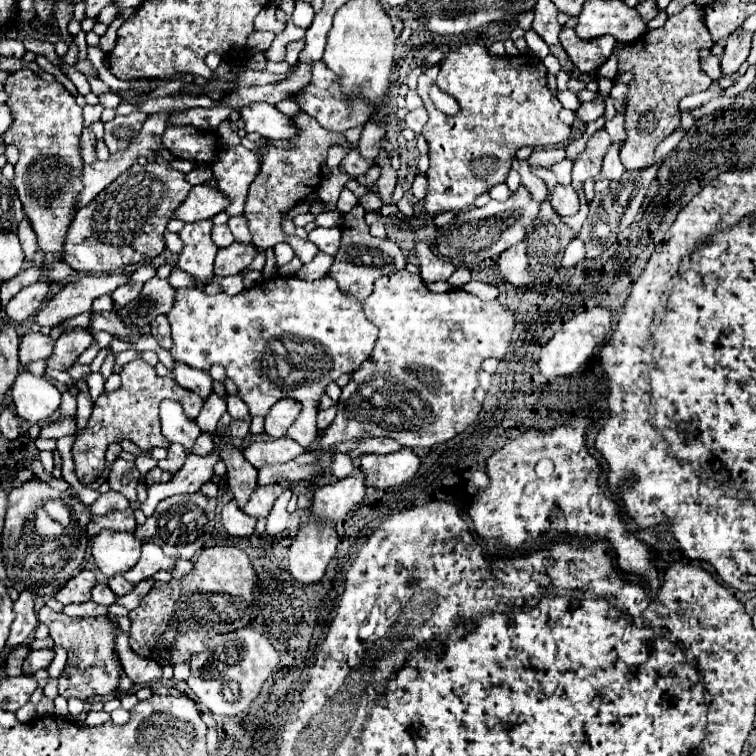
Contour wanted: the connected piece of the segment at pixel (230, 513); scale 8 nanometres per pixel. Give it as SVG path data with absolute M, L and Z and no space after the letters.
M232 500L222 508L222 524L226 528L226 532L234 538L246 538L254 534L254 526L256 520L252 520L252 516L244 514L238 504Z

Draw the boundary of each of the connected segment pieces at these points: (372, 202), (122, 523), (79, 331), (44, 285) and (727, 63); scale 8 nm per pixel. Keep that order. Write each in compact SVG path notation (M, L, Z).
M368 190L368 192L358 200L358 204L360 204L366 212L380 212L382 206L384 206L384 202L382 202L372 190Z
M126 508L126 510L116 510L116 512L108 512L106 516L92 516L92 526L90 526L90 536L96 536L102 528L108 530L118 530L118 532L134 532L136 528L136 520L134 520L134 510Z
M72 328L64 330L64 334L56 340L54 352L48 358L48 368L56 370L68 370L76 364L78 356L94 342L94 336L84 328Z
M38 280L36 284L22 288L4 308L8 320L14 324L22 324L24 320L28 320L44 304L44 300L50 294L50 288L52 288L50 280Z
M736 28L728 36L724 54L722 54L722 72L724 74L734 74L740 68L740 64L750 54L750 44L752 44L752 34L744 28Z

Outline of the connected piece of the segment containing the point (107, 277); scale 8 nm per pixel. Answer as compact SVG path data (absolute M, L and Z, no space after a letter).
M112 272L100 276L88 274L72 284L66 284L44 304L44 308L38 310L34 322L54 328L76 314L90 312L94 298L114 292L118 286L128 282L130 274L132 272Z

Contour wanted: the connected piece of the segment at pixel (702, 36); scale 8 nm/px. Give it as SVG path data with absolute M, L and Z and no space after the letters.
M688 4L680 14L670 16L662 28L646 32L634 44L616 44L618 70L634 72L634 80L628 84L626 96L626 142L620 150L626 166L648 168L654 164L656 146L680 126L678 102L684 96L706 90L712 80L700 68L700 48L712 48L712 38L704 26L704 10L698 4Z

